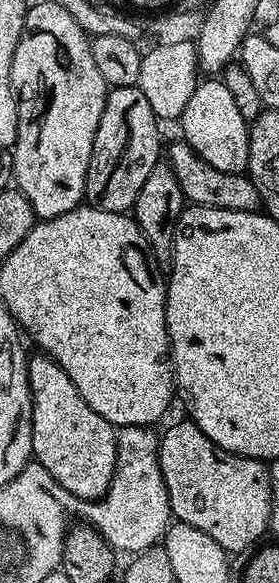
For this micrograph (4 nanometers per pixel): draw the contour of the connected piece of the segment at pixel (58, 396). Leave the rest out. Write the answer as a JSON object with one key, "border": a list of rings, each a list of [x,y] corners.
{"border":[[[35,354],[27,361],[27,377],[31,387],[31,455],[34,463],[40,464],[70,496],[76,496],[80,502],[100,500],[111,489],[111,479],[115,473],[117,458],[116,425],[111,424],[81,394],[77,394],[77,386],[69,382],[69,374],[61,370],[56,360],[46,354]]]}

